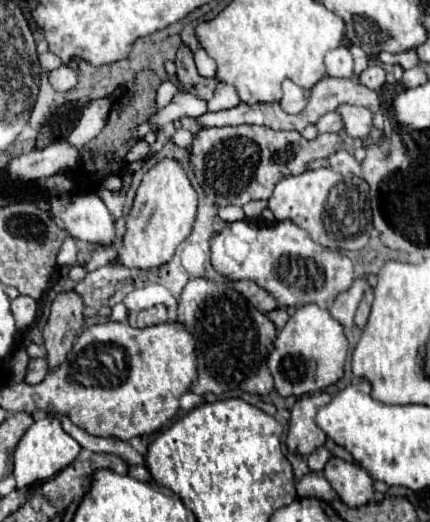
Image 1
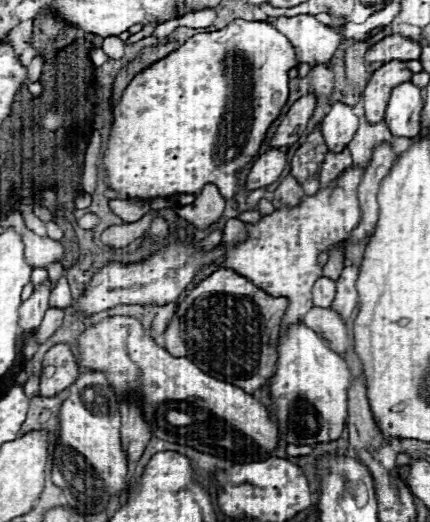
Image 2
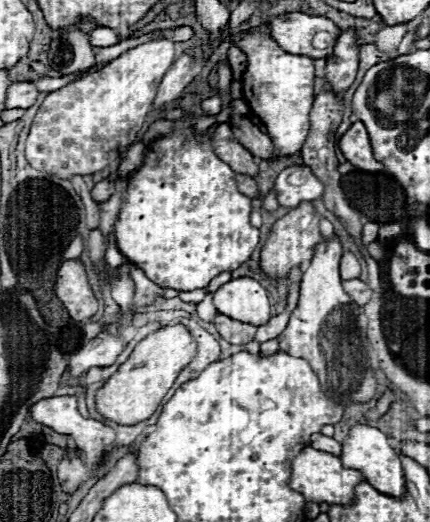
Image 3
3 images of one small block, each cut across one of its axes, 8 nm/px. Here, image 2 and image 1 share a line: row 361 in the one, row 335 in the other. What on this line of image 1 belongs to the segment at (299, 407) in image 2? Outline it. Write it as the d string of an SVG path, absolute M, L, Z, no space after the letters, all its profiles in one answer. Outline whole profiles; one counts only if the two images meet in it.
M308 304L296 310L288 324L278 332L274 350L268 356L268 370L274 378L274 388L280 396L304 396L314 390L324 390L336 384L344 372L348 340L342 326L330 316L328 310Z

